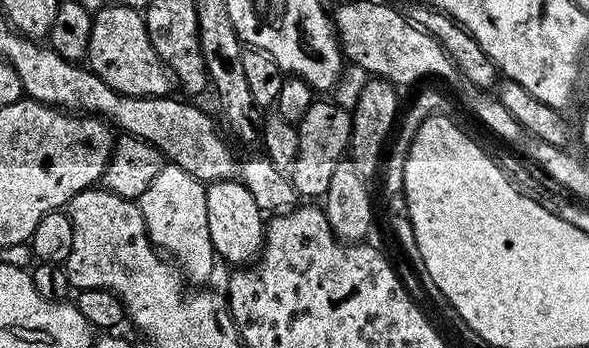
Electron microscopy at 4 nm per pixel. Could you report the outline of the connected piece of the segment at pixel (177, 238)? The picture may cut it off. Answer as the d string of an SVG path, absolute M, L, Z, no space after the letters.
M175 164L166 165L158 178L152 182L152 186L144 193L141 205L146 212L148 227L151 231L152 241L158 247L165 246L177 259L176 263L183 270L184 275L197 286L203 288L206 294L215 294L215 298L229 298L231 274L218 257L215 246L211 240L211 227L208 224L208 189L198 178L192 177L186 170L182 170Z

